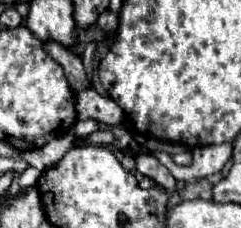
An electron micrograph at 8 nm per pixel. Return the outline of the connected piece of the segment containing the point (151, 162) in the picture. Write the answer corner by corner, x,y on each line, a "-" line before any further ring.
137,156
137,170
143,176
153,178
159,186
163,186
167,192
177,192
177,180
169,174
169,170
155,158
155,156

